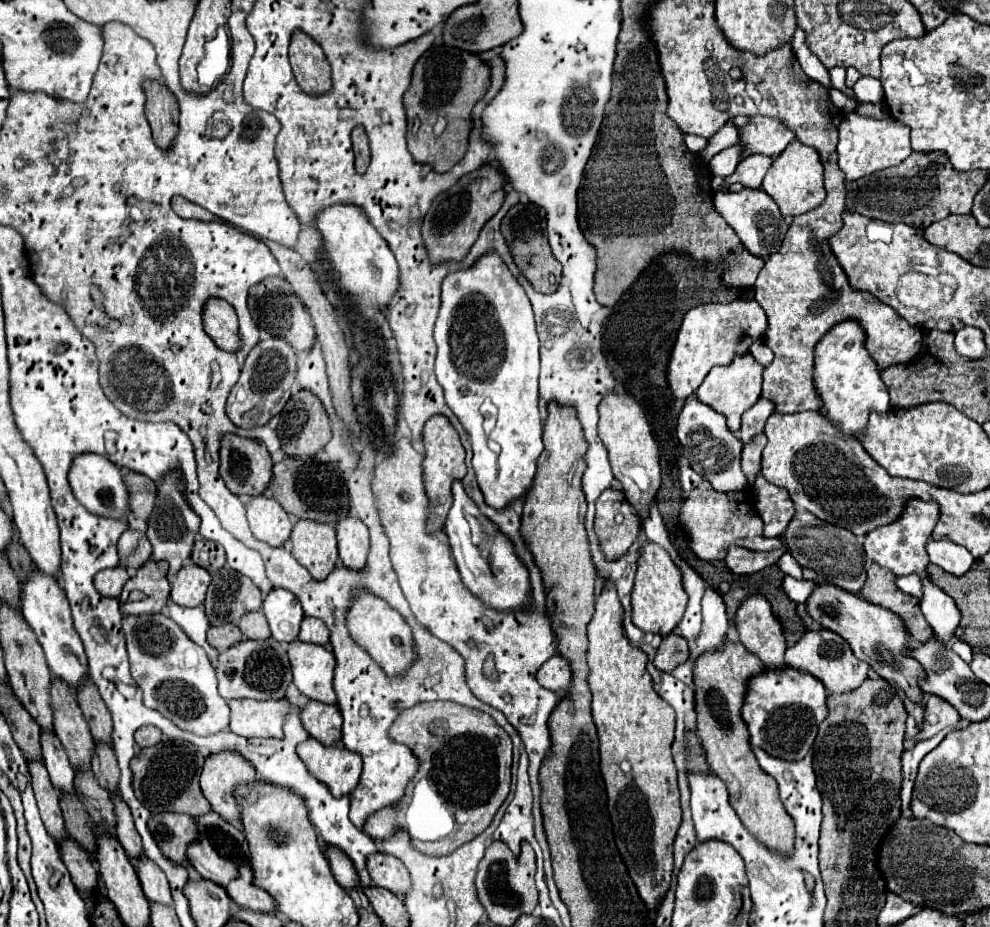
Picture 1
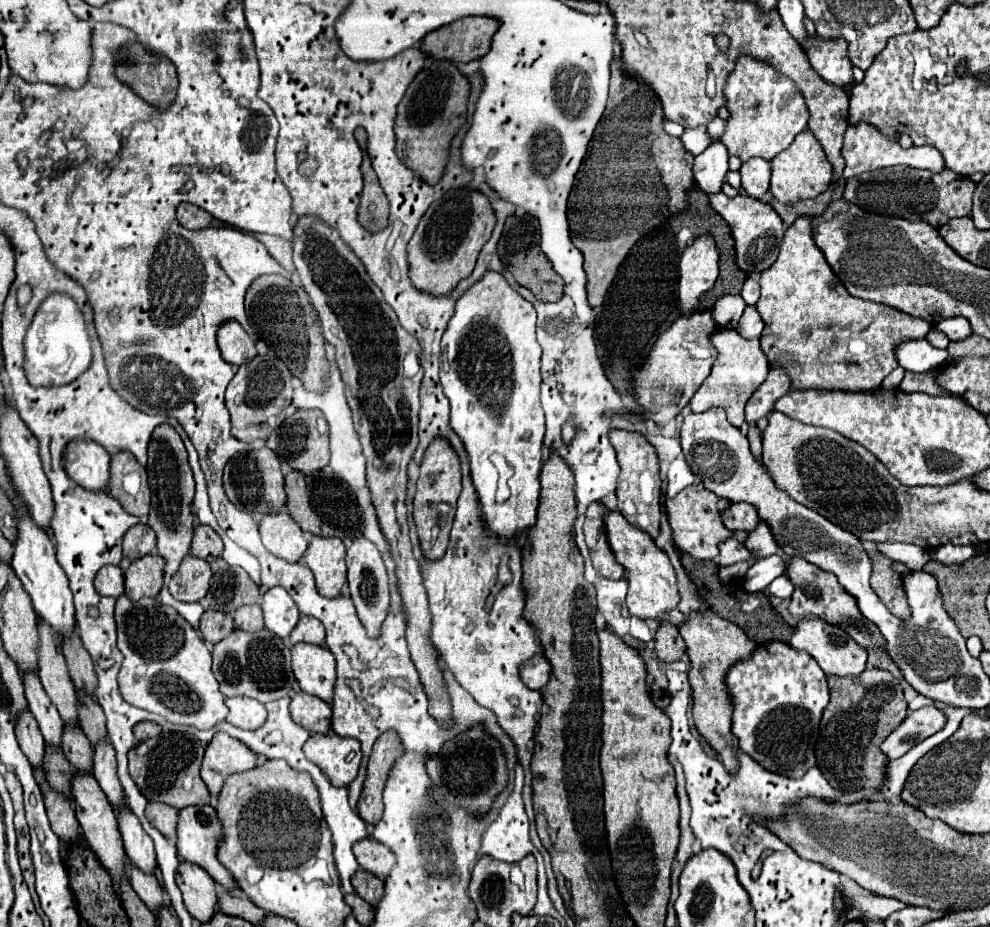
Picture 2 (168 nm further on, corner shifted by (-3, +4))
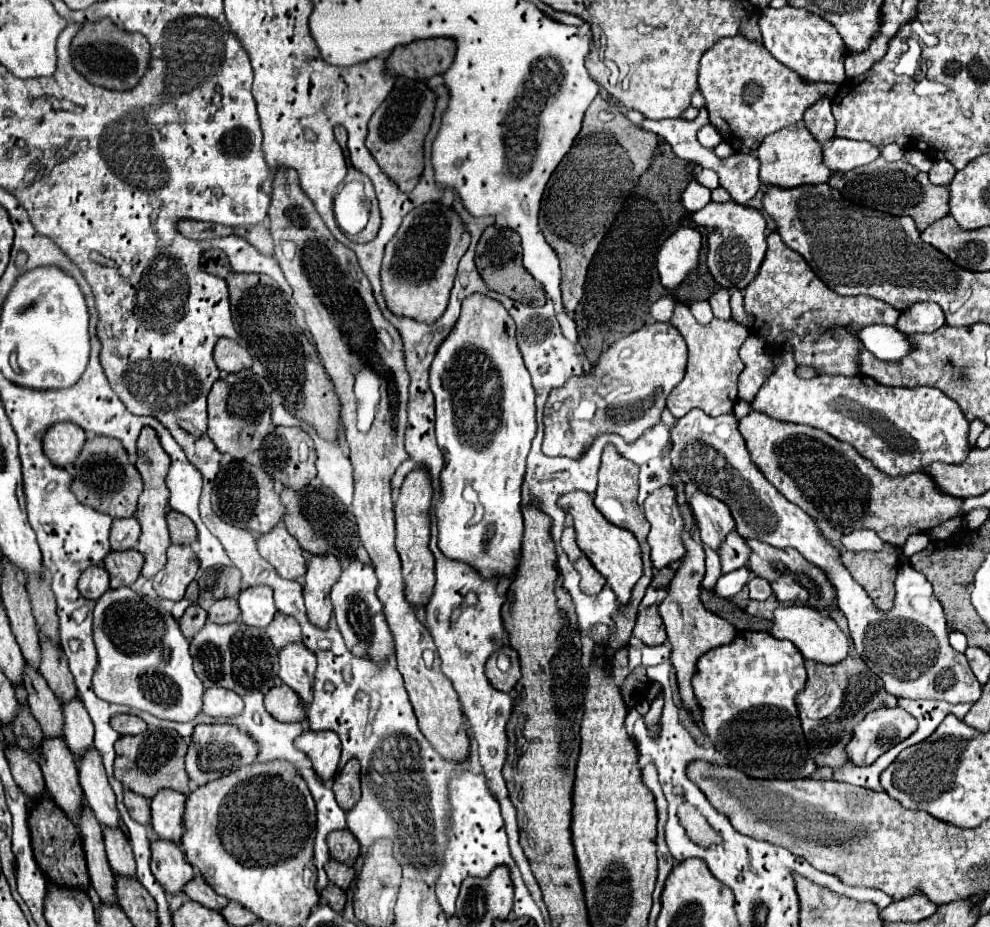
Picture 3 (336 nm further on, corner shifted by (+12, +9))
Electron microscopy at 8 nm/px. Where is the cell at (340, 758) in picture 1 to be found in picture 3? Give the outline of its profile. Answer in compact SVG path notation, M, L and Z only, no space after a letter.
M306 730L296 740L294 746L312 760L314 772L326 782L332 780L338 770L340 760L340 738L334 732L314 732Z

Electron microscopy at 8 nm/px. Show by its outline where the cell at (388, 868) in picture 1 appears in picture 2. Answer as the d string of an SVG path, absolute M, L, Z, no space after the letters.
M371 837L355 843L353 855L355 855L361 869L377 875L379 879L385 879L385 875L395 865L395 855L391 853L391 849L381 845L379 841L375 841Z

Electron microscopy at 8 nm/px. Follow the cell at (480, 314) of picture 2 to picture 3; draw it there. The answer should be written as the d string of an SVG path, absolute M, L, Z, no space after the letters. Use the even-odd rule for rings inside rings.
M478 292L462 300L462 312L450 334L438 346L430 364L430 390L436 398L436 438L446 460L440 474L442 498L436 504L438 548L448 554L448 558L476 566L476 570L480 570L480 574L486 578L504 574L510 576L516 570L520 558L520 542L524 532L521 487L526 470L526 456L536 434L536 408L530 374L522 362L522 354L516 342L514 318L498 300L492 300ZM470 480L474 490L480 494L480 504L486 510L484 518L478 524L470 524L474 506L462 498L464 486Z

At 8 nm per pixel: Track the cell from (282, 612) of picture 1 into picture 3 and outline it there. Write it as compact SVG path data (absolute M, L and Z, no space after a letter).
M252 586L242 590L238 602L242 610L242 622L254 628L266 628L278 612L268 586Z

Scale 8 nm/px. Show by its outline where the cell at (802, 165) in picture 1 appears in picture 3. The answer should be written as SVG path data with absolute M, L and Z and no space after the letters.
M792 124L788 128L782 128L768 136L758 148L758 160L760 160L760 182L766 186L778 186L778 188L796 188L804 184L822 184L830 180L830 170L822 162L822 148L816 142L816 138L802 126Z

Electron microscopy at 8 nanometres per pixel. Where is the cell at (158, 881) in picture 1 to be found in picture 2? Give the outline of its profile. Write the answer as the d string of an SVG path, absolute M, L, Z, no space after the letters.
M129 805L123 807L123 811L115 811L115 813L117 813L117 825L119 825L119 833L121 833L121 839L123 839L123 847L125 847L127 857L139 869L143 869L145 873L151 873L153 875L155 873L155 867L157 867L153 841L143 831L139 819L129 809Z

